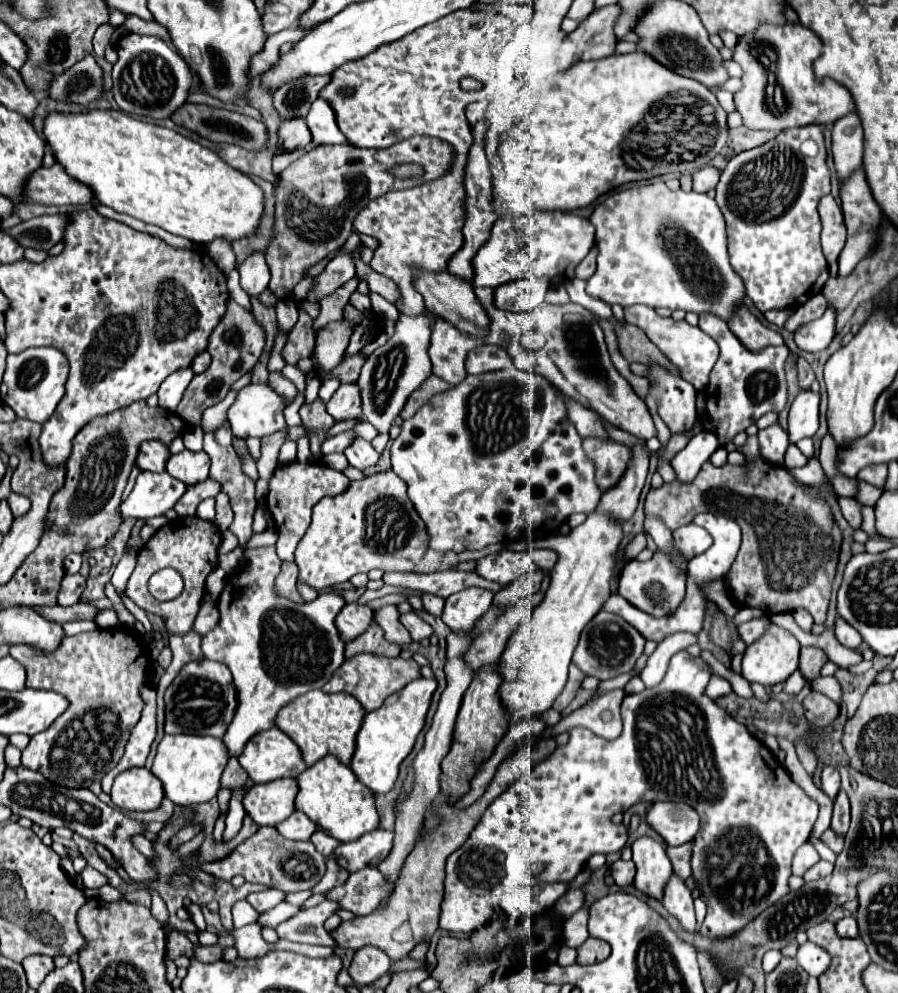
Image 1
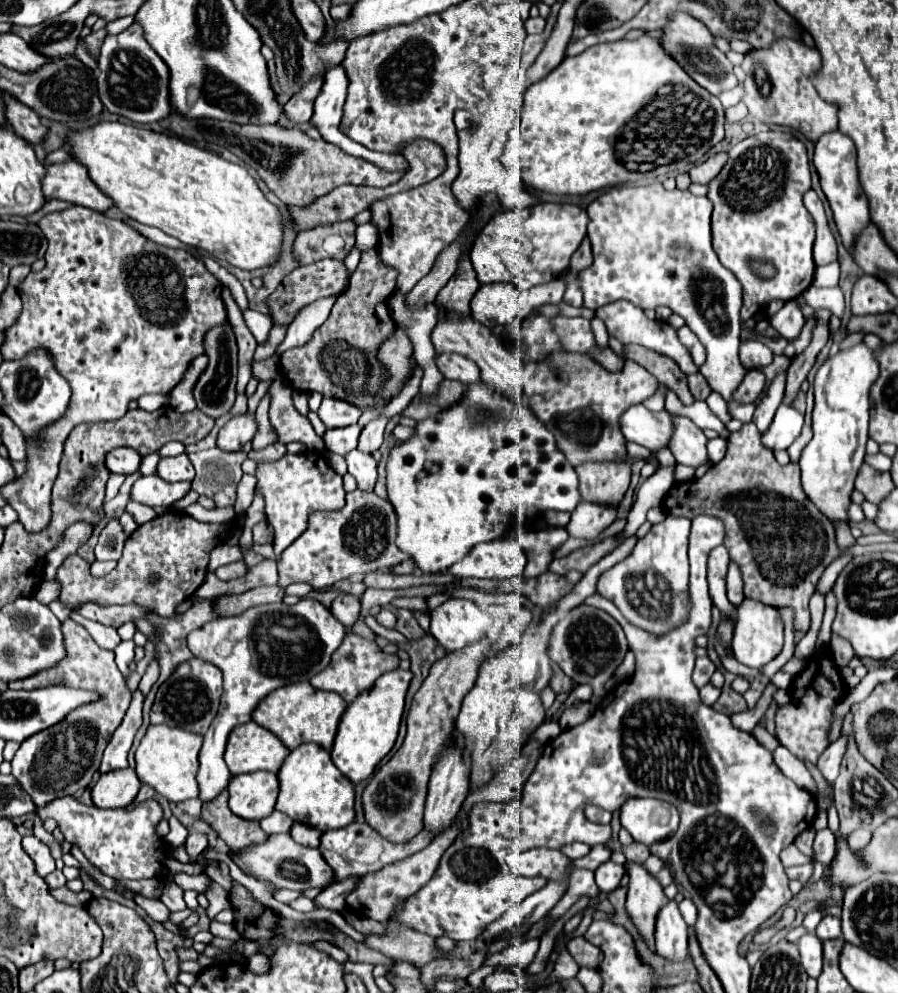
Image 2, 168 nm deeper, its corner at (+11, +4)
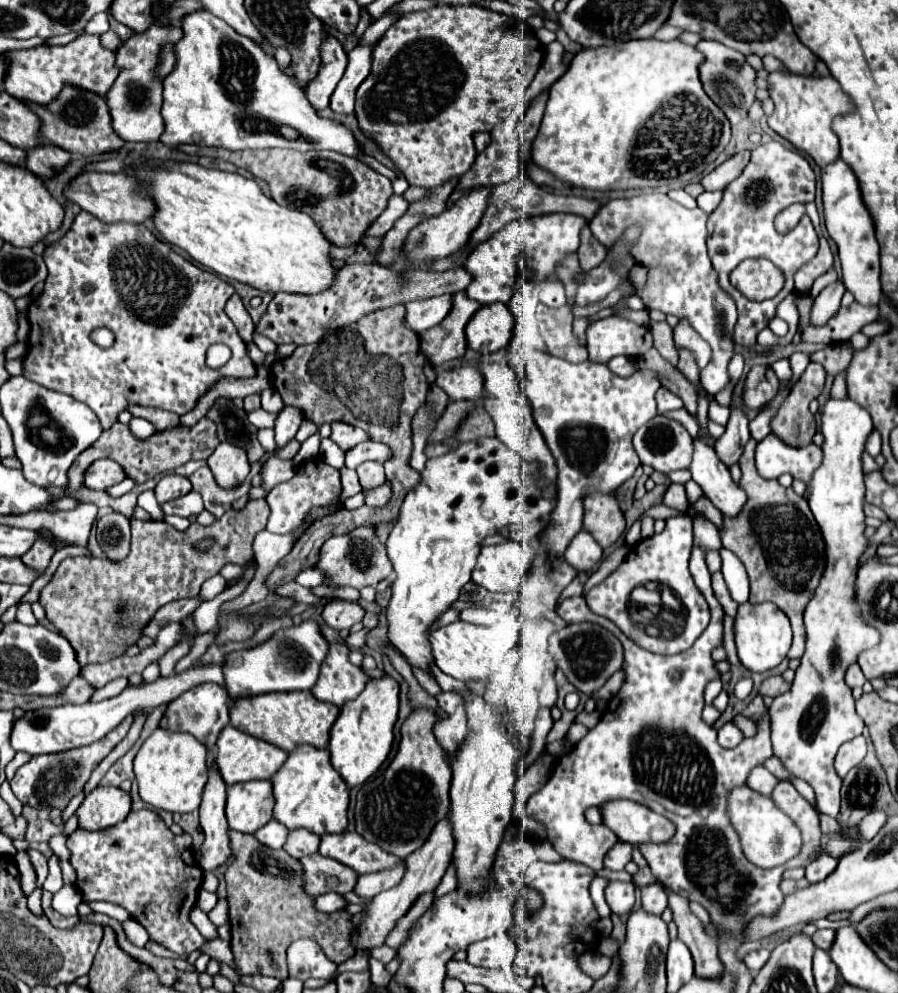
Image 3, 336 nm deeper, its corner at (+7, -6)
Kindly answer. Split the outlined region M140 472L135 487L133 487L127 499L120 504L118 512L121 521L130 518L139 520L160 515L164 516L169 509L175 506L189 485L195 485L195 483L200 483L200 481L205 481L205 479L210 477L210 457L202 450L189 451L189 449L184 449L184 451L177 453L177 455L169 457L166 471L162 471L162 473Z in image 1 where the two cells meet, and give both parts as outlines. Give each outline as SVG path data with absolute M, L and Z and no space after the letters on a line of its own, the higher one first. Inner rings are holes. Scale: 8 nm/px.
M184 449L167 460L166 471L185 485L195 485L210 477L210 457L205 451Z
M140 471L135 487L119 507L121 521L165 515L175 506L187 485L167 473Z

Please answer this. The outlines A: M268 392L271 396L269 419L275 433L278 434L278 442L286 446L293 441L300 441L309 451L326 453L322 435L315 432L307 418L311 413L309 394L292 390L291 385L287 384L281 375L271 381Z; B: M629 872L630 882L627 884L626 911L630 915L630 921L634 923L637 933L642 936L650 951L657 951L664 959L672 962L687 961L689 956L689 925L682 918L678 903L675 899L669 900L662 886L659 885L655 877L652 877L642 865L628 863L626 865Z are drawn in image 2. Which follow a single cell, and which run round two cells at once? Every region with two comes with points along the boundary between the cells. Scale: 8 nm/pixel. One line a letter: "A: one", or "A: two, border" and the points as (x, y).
A: two, border (293, 390), (291, 394), (293, 406), (306, 417)
B: two, border (668, 899), (657, 913), (654, 929), (655, 950)

